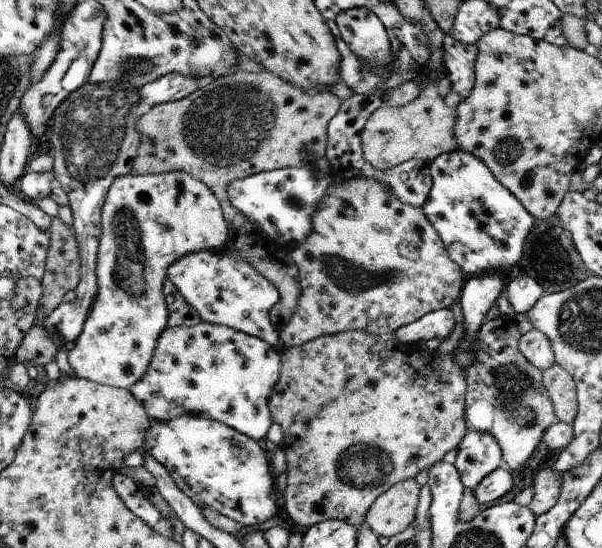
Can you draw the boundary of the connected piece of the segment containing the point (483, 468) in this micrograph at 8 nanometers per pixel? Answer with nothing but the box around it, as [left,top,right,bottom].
[454,431,503,489]

